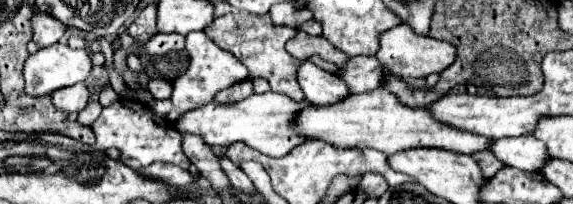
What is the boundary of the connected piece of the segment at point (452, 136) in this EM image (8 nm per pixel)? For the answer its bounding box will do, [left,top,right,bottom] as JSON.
[295,88,493,156]

